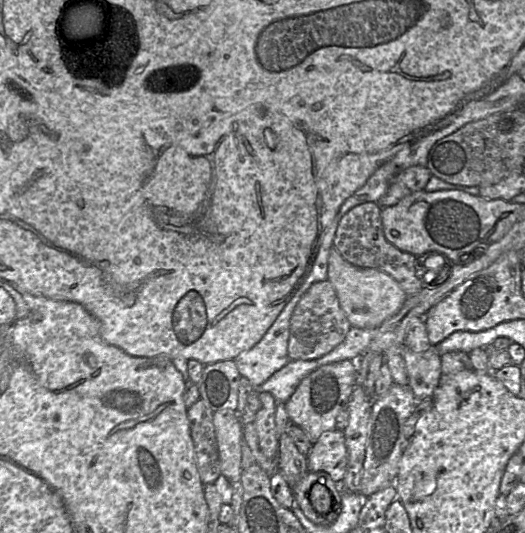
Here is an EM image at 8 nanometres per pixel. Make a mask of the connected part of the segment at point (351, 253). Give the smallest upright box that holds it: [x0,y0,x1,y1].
[333,202,423,297]

